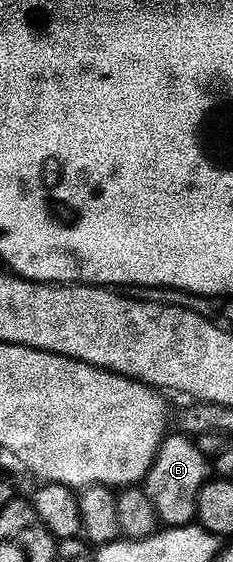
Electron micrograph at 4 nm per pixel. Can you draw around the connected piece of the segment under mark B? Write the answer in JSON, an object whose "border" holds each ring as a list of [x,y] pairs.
{"border":[[[176,431],[161,440],[155,459],[147,471],[143,488],[162,526],[188,525],[197,515],[197,496],[211,477],[210,458],[199,451],[196,440]]]}

